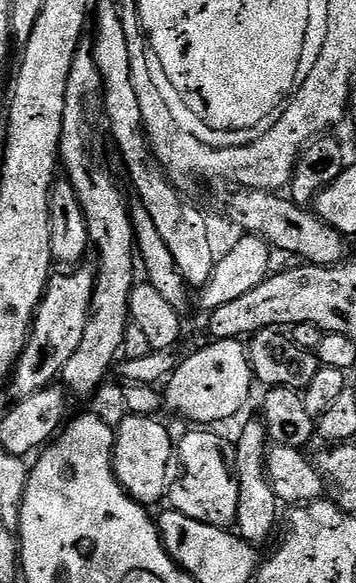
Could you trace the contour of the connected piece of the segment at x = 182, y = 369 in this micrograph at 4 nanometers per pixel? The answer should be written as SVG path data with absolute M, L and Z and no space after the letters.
M217 339L180 362L165 383L165 407L176 411L191 425L215 425L231 419L251 395L251 358L239 339Z

